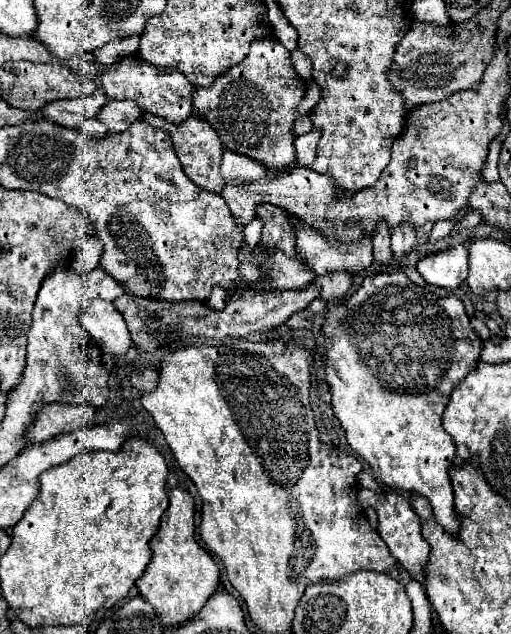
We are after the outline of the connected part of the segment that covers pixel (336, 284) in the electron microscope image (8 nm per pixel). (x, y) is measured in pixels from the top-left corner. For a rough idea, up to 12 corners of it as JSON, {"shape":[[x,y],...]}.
{"shape":[[347,273],[315,277],[321,299],[333,301],[351,289]]}

